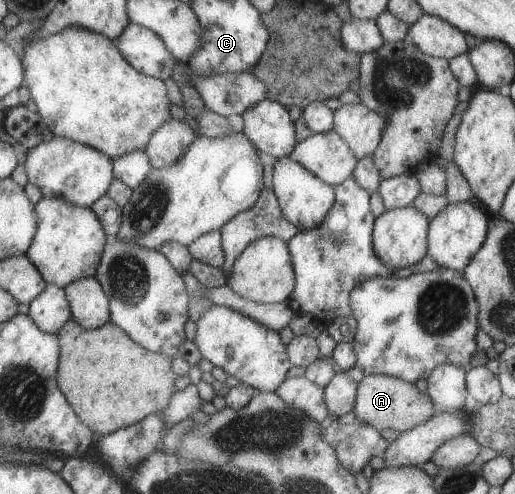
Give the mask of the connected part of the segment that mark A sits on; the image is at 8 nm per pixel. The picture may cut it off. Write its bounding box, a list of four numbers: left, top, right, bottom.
[351,375,436,433]

